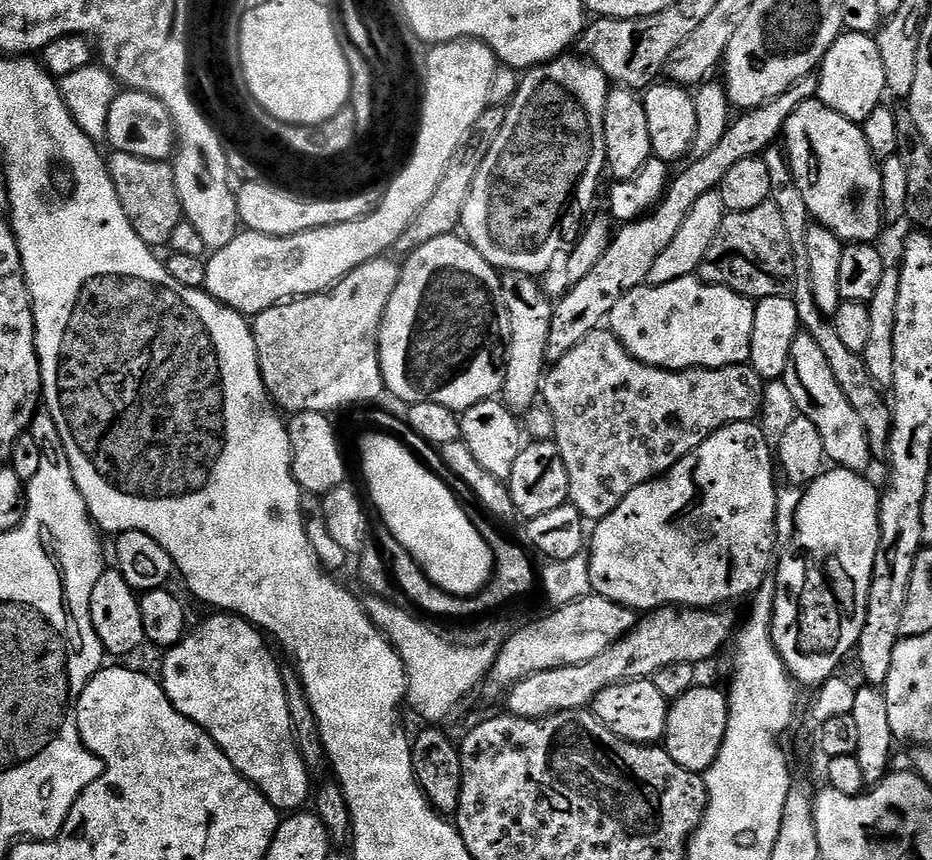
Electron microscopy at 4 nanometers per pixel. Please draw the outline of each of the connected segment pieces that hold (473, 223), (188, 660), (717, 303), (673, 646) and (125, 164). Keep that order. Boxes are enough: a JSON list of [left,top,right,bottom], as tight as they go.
[[460,54,610,277],[158,614,310,810],[606,275,755,372],[507,606,729,720],[107,151,182,250]]

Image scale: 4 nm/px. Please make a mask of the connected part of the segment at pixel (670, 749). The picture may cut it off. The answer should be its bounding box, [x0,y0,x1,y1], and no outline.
[662,686,728,774]

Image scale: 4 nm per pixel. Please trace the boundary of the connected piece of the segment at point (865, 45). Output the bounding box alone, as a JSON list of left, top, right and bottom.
[818,32,886,122]

